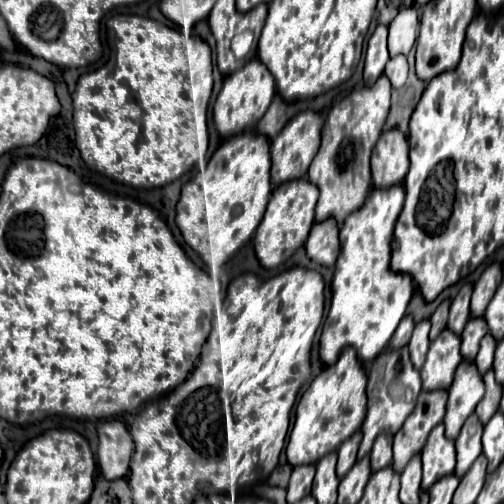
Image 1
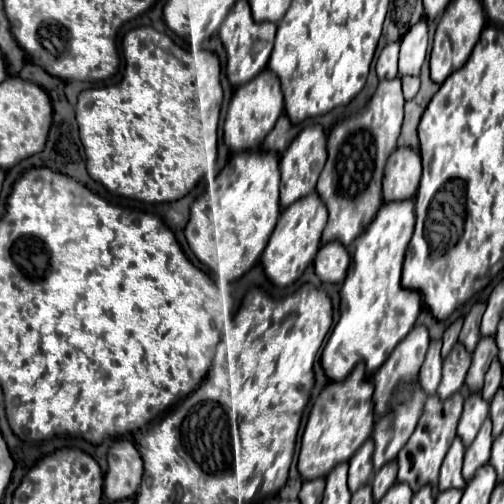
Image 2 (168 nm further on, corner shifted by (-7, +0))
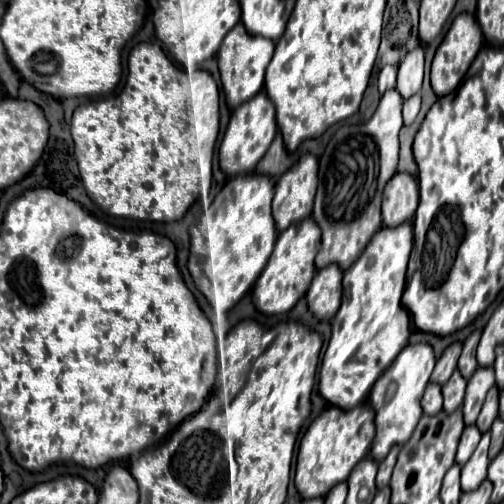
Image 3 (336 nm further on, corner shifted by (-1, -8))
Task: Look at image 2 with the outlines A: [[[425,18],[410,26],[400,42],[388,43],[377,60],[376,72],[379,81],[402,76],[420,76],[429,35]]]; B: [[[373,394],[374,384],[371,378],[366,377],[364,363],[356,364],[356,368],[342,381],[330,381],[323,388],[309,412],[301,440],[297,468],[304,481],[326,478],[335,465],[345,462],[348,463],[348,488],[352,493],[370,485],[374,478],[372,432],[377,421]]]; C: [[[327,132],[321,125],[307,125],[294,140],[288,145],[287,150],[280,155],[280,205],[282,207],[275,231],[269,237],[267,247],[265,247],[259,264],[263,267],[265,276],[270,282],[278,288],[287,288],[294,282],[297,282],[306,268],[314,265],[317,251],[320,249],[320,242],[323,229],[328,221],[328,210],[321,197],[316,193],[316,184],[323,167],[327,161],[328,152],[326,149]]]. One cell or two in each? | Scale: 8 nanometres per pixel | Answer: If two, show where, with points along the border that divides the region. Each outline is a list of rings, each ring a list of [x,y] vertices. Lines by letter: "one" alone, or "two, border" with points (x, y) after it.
A: two, border (399, 42), (397, 61), (397, 73), (399, 75)
B: two, border (371, 437), (354, 452), (348, 463)
C: two, border (315, 193), (312, 192), (304, 195), (282, 209)

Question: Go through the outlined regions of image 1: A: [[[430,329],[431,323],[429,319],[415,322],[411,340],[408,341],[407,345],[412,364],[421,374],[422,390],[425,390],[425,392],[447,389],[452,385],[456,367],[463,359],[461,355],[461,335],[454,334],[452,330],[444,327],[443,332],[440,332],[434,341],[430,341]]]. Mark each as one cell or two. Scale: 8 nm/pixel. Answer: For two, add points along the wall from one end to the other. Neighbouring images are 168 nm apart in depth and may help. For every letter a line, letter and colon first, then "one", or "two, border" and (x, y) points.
A: two, border (430, 341), (425, 356), (420, 370)

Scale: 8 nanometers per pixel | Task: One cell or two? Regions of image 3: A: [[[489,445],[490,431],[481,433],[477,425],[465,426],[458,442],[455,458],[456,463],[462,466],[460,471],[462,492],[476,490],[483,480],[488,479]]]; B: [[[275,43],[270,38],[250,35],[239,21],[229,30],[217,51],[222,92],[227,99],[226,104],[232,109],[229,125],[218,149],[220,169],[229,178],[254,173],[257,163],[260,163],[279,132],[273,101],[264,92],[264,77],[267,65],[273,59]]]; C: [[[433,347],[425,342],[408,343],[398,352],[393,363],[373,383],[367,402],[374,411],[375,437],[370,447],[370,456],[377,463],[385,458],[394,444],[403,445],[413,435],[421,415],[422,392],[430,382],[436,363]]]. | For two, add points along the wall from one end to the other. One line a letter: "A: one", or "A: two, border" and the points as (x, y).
A: two, border (482, 433), (472, 453), (461, 465)
B: two, border (263, 89), (247, 99), (232, 109)
C: one

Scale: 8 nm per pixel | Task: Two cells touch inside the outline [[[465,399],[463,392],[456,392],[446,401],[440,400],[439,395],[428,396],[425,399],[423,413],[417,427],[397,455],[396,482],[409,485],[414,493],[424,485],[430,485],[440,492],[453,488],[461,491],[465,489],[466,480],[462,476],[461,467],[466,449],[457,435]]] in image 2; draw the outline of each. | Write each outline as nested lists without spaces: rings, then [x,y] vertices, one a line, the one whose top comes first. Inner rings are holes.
[[[456,392],[448,400],[440,400],[439,395],[428,396],[424,401],[423,413],[417,427],[396,458],[398,474],[396,482],[407,484],[414,493],[424,485],[430,485],[434,490],[438,489],[440,468],[447,455],[448,448],[455,441],[460,416],[462,416],[464,401],[463,392]]]
[[[455,438],[452,445],[448,448],[447,455],[444,456],[442,466],[440,468],[440,476],[437,491],[443,492],[456,488],[464,490],[466,480],[462,476],[463,455],[465,455],[465,446],[461,439]]]

